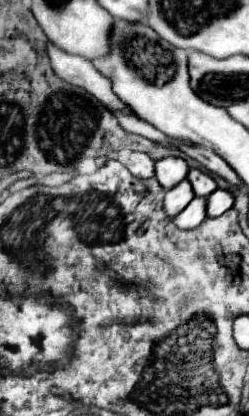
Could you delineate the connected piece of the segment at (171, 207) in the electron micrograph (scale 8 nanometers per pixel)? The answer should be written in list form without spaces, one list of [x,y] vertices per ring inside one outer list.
[[[182,180],[178,186],[170,188],[164,196],[164,212],[174,218],[178,216],[190,202],[190,198],[194,198],[194,192],[192,192],[192,186],[188,180]]]

